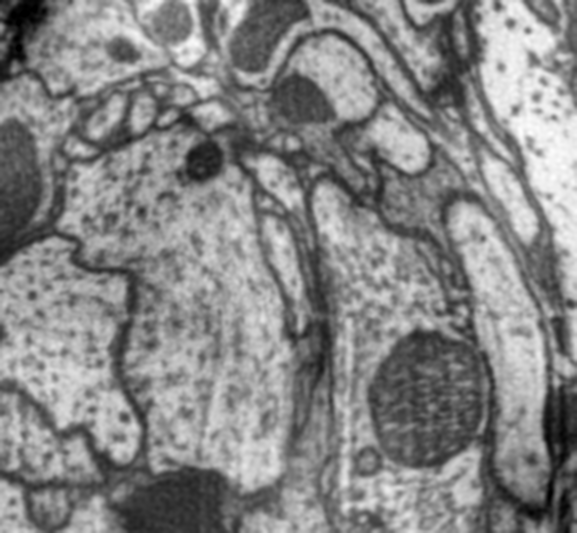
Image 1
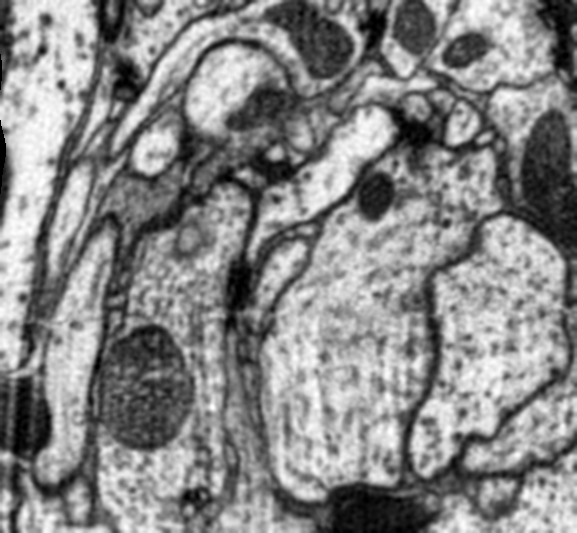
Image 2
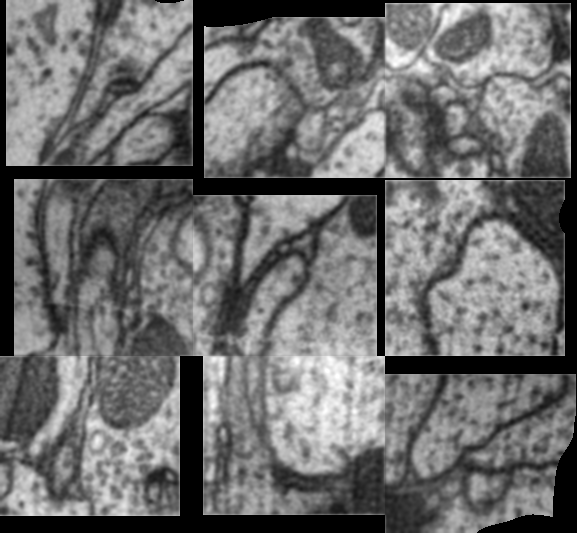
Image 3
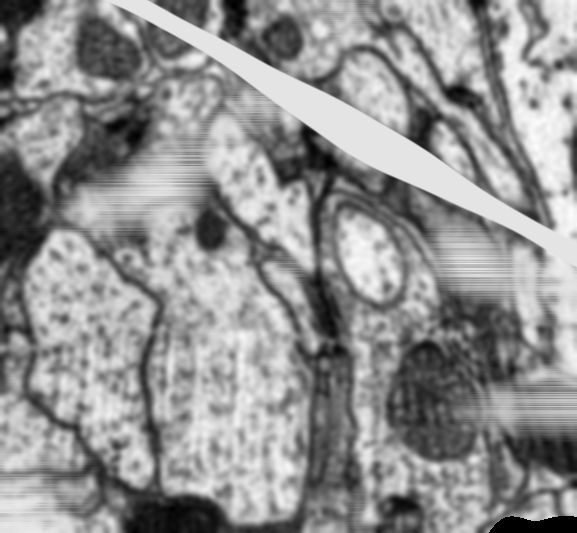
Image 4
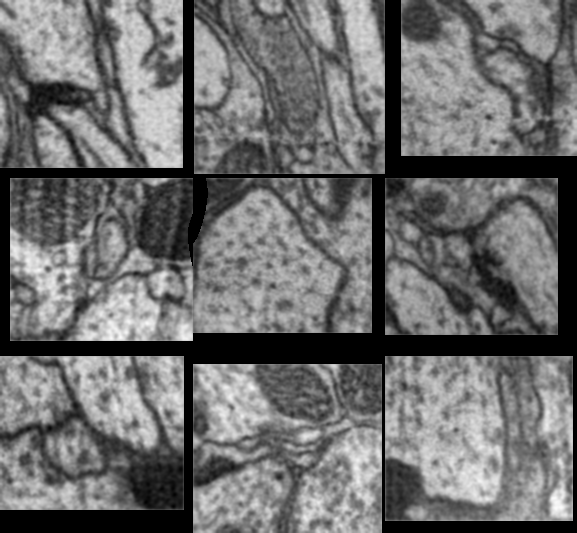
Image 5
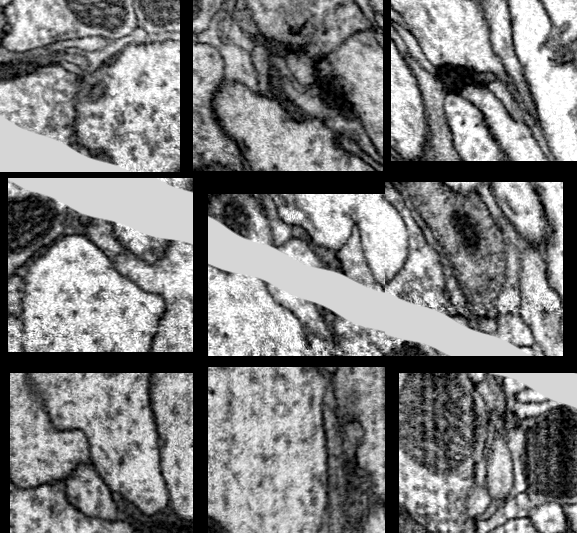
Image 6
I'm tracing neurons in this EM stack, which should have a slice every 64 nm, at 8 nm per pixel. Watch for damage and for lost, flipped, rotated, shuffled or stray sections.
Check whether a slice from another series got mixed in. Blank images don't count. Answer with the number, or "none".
none

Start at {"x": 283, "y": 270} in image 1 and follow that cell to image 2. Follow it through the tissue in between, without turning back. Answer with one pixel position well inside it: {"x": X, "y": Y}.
{"x": 286, "y": 261}

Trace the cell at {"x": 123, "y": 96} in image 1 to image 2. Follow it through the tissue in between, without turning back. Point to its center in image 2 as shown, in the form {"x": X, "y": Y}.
{"x": 463, "y": 124}

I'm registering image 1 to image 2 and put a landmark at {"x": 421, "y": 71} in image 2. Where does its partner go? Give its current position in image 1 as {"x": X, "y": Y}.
{"x": 166, "y": 66}

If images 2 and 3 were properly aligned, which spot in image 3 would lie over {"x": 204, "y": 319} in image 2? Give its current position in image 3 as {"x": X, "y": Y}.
{"x": 195, "y": 340}

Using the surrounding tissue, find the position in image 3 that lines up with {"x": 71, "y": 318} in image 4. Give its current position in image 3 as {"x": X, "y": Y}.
{"x": 512, "y": 309}

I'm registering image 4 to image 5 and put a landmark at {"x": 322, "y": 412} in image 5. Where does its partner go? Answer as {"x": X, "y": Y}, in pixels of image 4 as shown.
{"x": 127, "y": 68}

